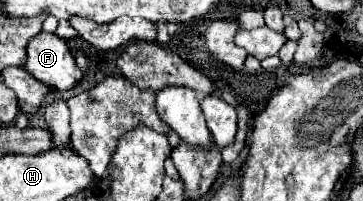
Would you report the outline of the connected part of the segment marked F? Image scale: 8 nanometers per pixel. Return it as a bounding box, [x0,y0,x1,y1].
[22,31,82,91]

